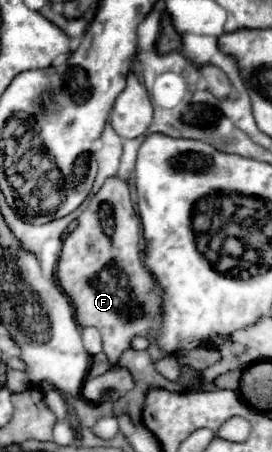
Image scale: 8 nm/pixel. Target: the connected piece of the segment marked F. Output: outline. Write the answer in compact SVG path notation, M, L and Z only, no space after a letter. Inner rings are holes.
M109 177L77 221L77 229L63 241L57 279L65 295L71 297L77 323L99 329L103 353L113 367L117 367L117 359L129 349L129 341L135 335L147 335L161 311L161 297L157 295L153 279L141 265L139 217L131 203L129 185L117 177ZM105 229L113 229L113 233L109 235Z

